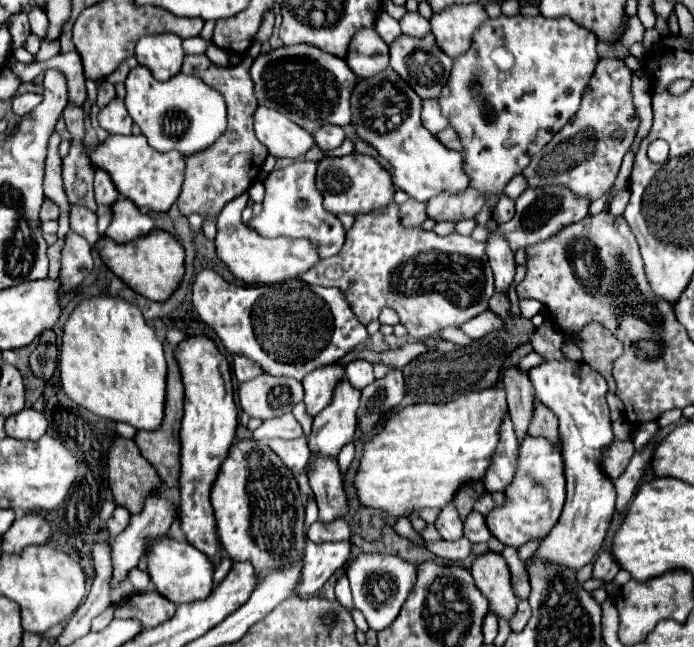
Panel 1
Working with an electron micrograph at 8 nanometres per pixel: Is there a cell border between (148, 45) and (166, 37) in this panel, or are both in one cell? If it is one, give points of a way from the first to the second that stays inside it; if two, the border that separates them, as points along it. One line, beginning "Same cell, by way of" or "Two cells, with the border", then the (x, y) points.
Same cell, by way of (158, 44)

